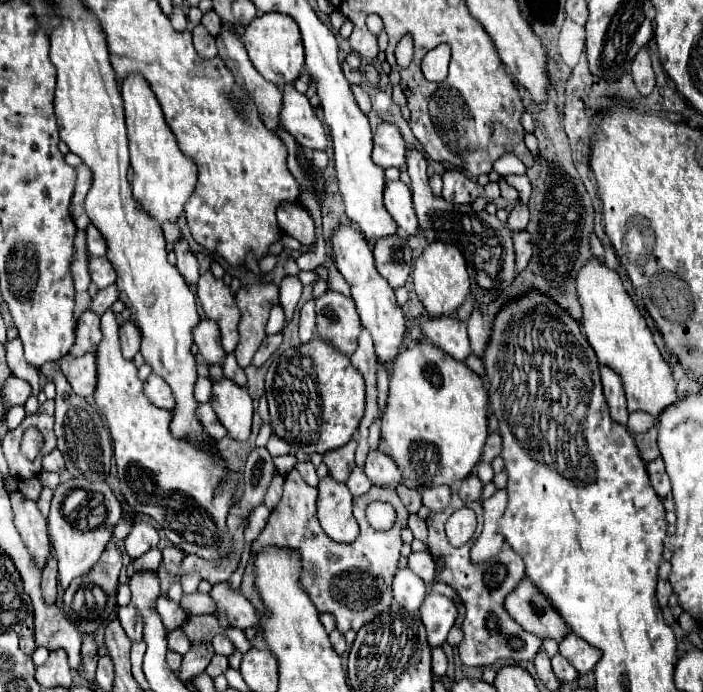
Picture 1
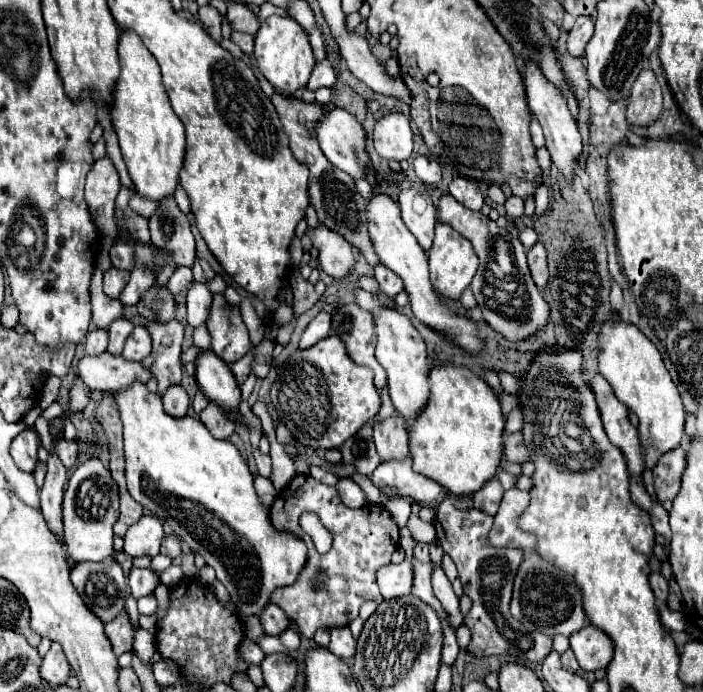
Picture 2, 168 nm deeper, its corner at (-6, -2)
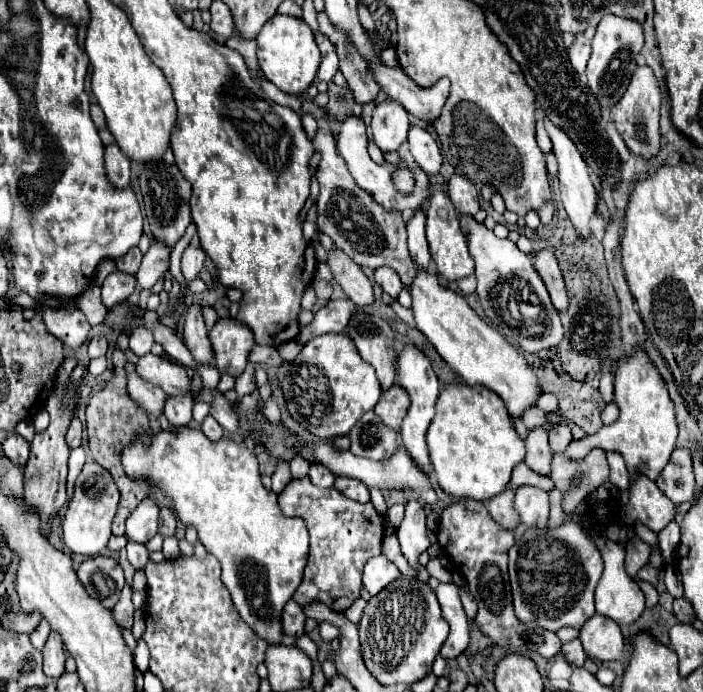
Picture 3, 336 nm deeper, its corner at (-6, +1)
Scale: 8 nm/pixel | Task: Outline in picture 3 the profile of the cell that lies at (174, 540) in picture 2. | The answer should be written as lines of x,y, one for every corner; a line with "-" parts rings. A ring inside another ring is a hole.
163,506
161,512
159,512
159,534
161,536
175,534
175,514
167,506

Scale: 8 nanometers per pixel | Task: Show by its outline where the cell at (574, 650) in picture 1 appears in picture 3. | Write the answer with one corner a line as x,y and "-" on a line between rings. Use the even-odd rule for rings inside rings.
595,614
585,622
579,636
585,652
591,658
597,658
601,662
609,660
623,660
623,634
617,622
611,618
605,618
601,614

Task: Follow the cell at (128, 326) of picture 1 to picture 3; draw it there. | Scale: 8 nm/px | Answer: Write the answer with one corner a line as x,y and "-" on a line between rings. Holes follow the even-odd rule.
137,328
131,334
131,338
129,338
129,346
131,346
131,350
137,356
145,356
147,352
151,352
151,346
153,346
153,334
151,334
151,330

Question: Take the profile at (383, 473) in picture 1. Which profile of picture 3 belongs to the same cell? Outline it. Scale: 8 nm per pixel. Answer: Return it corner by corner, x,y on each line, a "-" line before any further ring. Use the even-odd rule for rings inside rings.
397,382
393,388
389,388
387,392
381,394
381,398
375,406
375,414
381,416
381,420
385,424
389,424
389,428
393,428
393,430
401,428
401,422
403,422
407,410
409,410
409,394
405,394
405,388

